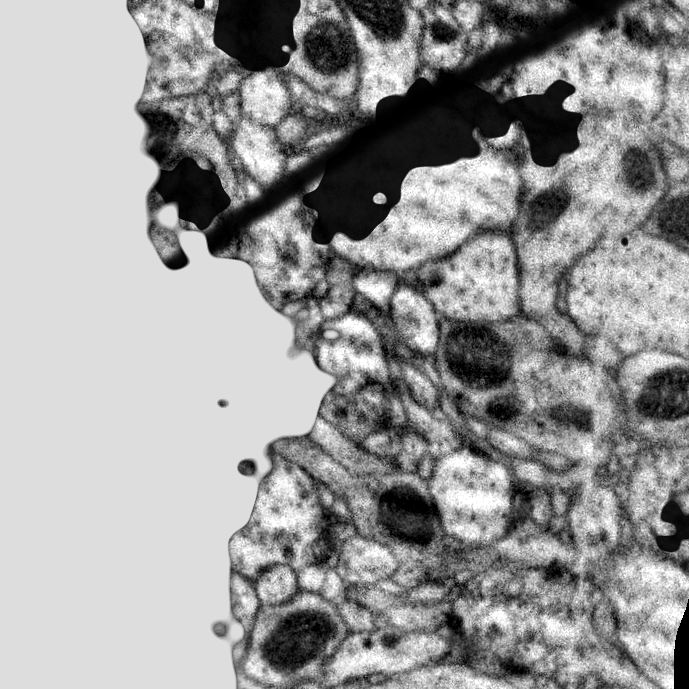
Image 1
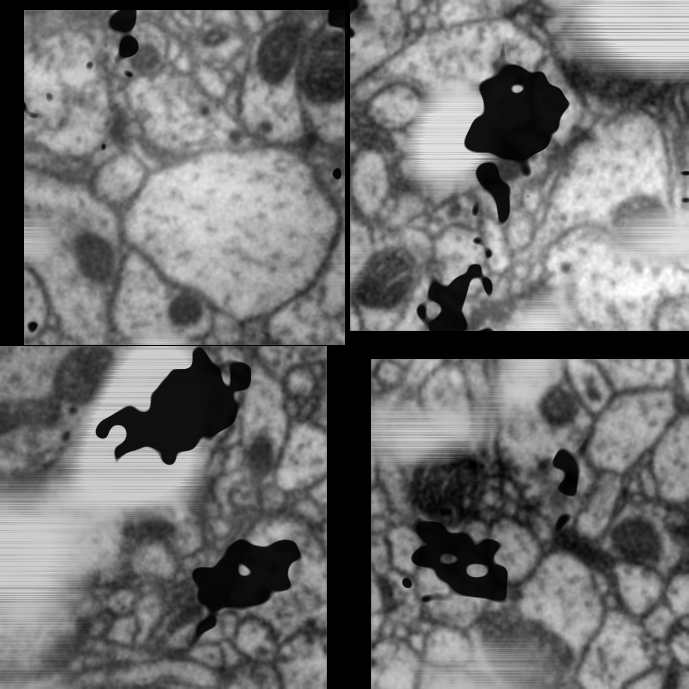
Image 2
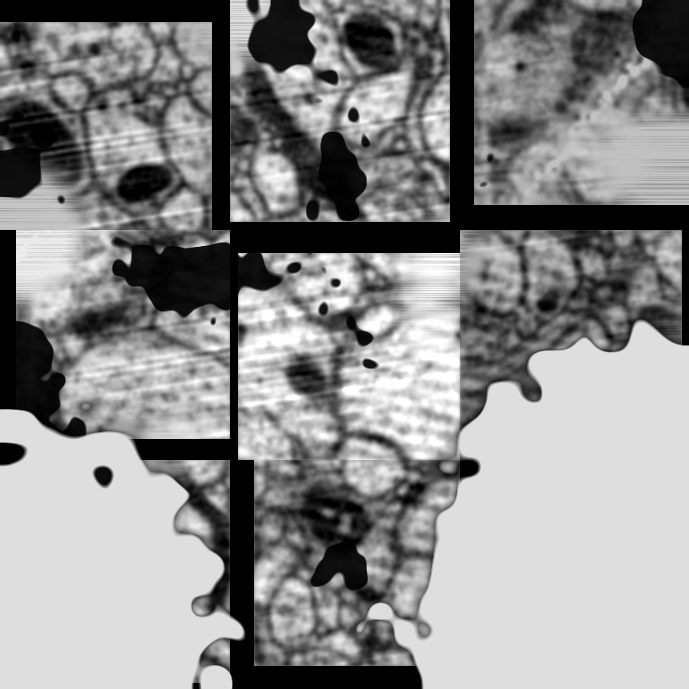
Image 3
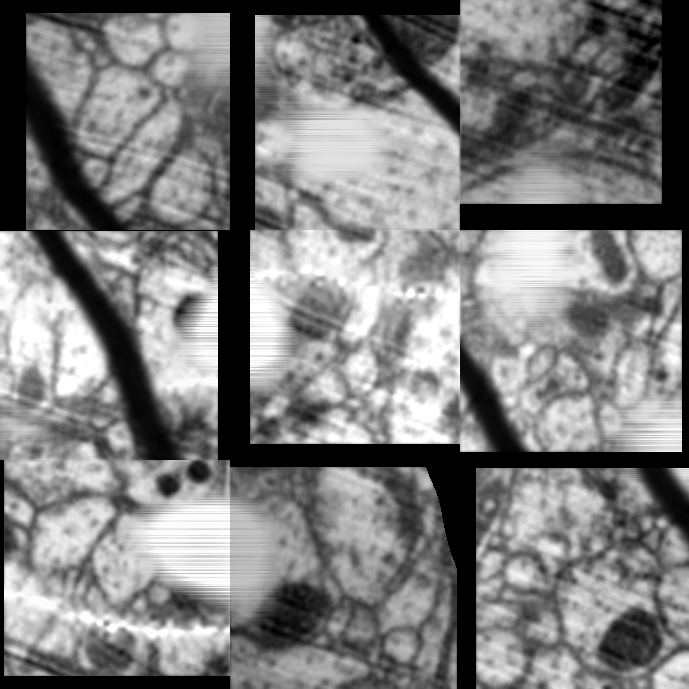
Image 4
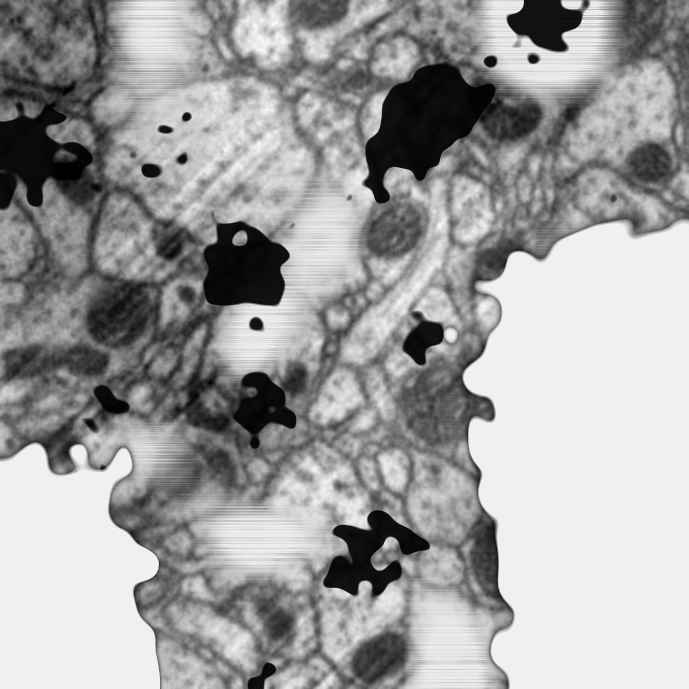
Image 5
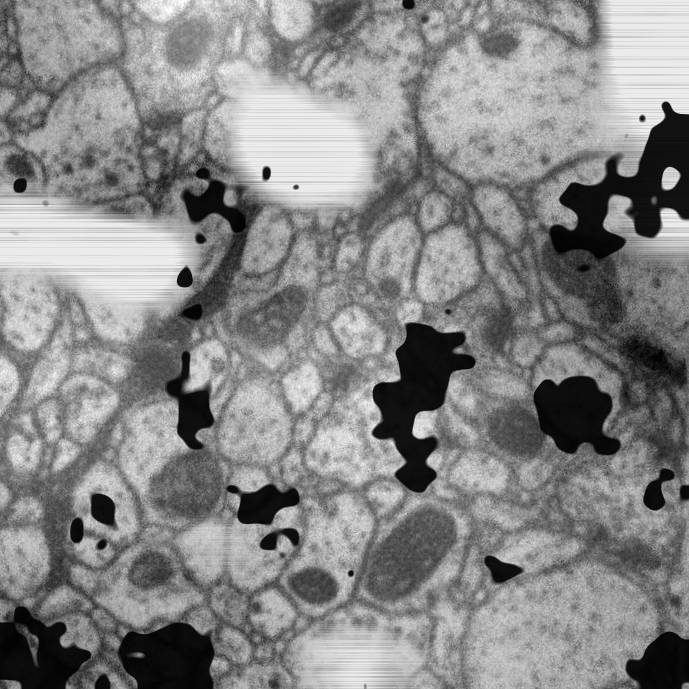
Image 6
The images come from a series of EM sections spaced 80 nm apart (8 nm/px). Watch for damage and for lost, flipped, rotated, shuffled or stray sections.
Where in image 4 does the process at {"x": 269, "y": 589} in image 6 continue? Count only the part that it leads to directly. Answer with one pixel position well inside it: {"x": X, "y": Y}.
{"x": 683, "y": 678}

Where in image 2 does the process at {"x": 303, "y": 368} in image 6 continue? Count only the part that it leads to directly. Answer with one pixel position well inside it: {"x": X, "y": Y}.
{"x": 407, "y": 544}

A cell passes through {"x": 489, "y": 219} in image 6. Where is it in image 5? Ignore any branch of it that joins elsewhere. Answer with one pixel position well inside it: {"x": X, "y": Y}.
{"x": 180, "y": 297}

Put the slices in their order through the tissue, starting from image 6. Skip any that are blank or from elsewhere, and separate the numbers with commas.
6, 3, 1, 5, 2, 4

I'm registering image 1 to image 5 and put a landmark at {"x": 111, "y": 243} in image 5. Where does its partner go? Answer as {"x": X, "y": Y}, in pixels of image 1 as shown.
{"x": 493, "y": 280}

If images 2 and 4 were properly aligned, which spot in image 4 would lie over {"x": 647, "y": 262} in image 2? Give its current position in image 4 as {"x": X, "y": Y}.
{"x": 302, "y": 649}

